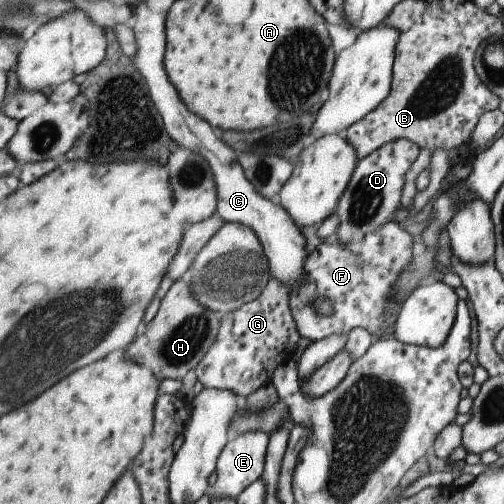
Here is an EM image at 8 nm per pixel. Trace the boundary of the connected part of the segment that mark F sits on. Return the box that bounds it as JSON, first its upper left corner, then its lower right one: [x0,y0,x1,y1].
[290,221,415,341]

